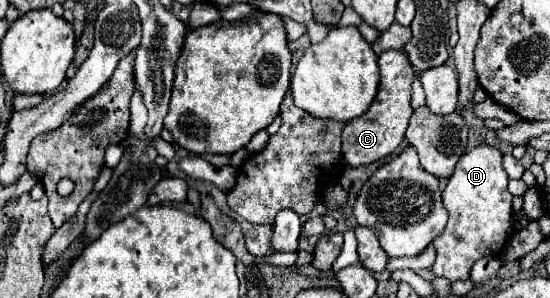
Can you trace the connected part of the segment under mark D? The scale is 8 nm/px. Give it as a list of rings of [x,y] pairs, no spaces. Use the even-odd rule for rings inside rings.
[[[478,146],[466,152],[448,178],[448,186],[442,192],[442,204],[448,210],[448,226],[444,234],[432,242],[436,260],[430,270],[434,276],[448,278],[450,282],[466,280],[476,260],[486,256],[500,258],[516,232],[512,194],[508,192],[508,176],[502,168],[500,150]]]

